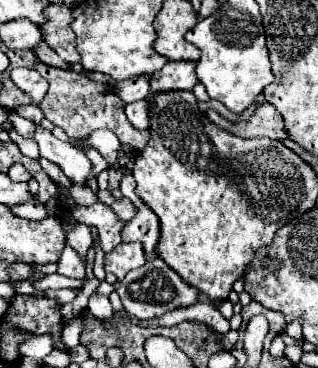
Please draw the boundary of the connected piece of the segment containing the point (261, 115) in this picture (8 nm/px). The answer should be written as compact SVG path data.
M260 104L246 122L236 122L236 124L220 116L216 110L208 110L206 116L214 124L218 124L222 130L228 130L240 138L260 138L260 136L268 136L272 140L288 138L284 124L282 124L282 116L272 104Z

